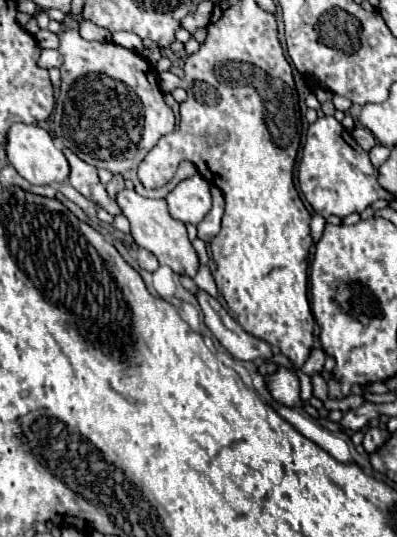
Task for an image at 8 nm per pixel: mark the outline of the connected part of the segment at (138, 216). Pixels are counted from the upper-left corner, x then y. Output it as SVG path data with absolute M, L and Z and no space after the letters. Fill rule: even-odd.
M121 190L115 196L115 202L119 204L123 216L127 216L127 220L131 224L131 236L133 236L137 246L153 252L157 256L159 264L169 266L177 274L185 274L189 278L193 278L197 274L199 258L197 258L189 238L187 238L185 224L171 218L165 200L149 200L149 198L139 196L135 190Z

